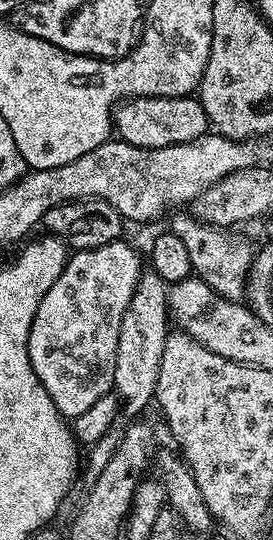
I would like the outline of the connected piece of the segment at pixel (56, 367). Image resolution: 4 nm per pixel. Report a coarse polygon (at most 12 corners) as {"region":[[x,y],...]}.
{"region":[[125,241],[72,252],[29,331],[68,419],[113,389],[145,272]]}

